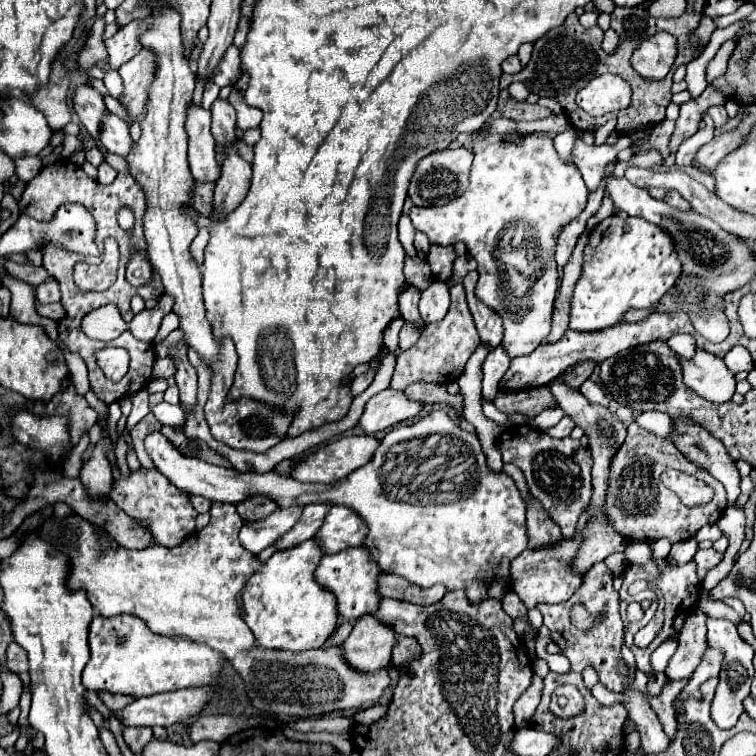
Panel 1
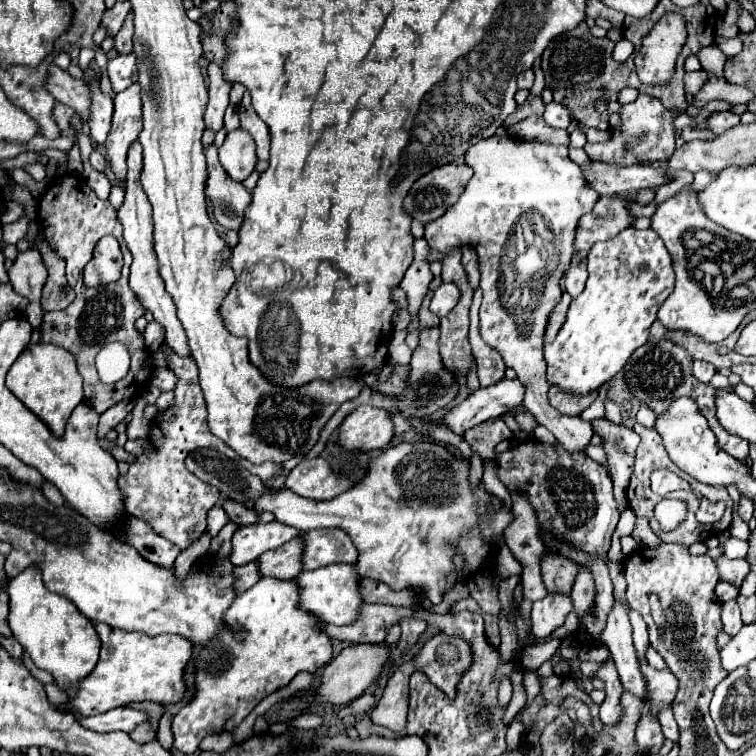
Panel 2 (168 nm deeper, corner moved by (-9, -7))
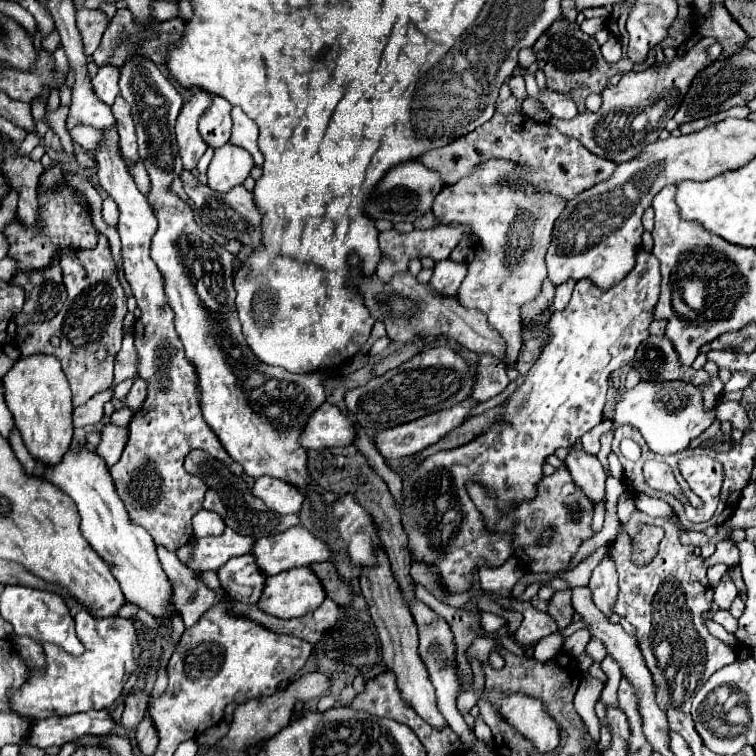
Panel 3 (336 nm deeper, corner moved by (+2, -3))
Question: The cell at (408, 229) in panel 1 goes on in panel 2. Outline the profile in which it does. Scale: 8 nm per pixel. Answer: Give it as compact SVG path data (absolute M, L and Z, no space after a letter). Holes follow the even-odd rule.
M424 237L414 241L414 261L410 265L410 269L406 271L400 289L406 293L408 299L408 313L410 313L410 325L408 325L408 333L414 333L420 325L418 321L418 309L428 293L430 281L434 279L432 271L430 271L430 261L428 261L428 243Z

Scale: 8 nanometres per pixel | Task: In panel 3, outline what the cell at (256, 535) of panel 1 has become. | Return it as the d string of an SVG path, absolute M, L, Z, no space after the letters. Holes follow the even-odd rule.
M225 529L219 537L203 537L195 539L191 557L185 561L185 565L193 571L209 571L219 569L235 555L245 555L253 547L251 537L237 535L231 529Z

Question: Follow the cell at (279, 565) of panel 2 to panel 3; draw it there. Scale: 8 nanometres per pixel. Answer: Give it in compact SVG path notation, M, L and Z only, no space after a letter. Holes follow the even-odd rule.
M239 555L229 559L221 569L217 569L223 591L227 591L233 599L255 605L259 601L265 575L253 563L253 555Z

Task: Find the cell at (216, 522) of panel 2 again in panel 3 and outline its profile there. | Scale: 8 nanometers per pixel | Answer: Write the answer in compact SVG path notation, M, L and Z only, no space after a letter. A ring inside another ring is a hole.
M201 509L193 517L193 531L195 531L195 537L209 537L209 535L217 537L217 535L221 535L225 531L225 523L219 517L219 513Z

